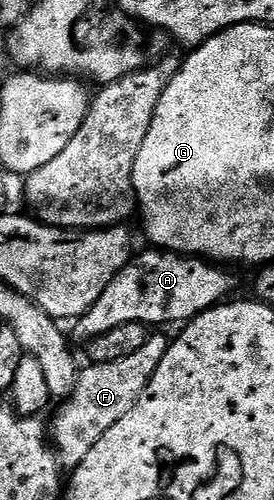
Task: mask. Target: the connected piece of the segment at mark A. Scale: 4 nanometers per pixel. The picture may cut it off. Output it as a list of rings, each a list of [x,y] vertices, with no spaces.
[[[165,250],[149,251],[139,256],[137,253],[93,306],[73,321],[75,341],[95,340],[100,334],[108,334],[108,330],[116,330],[116,326],[124,326],[124,322],[140,322],[147,326],[181,325],[227,299],[230,276],[225,267],[205,258]]]

